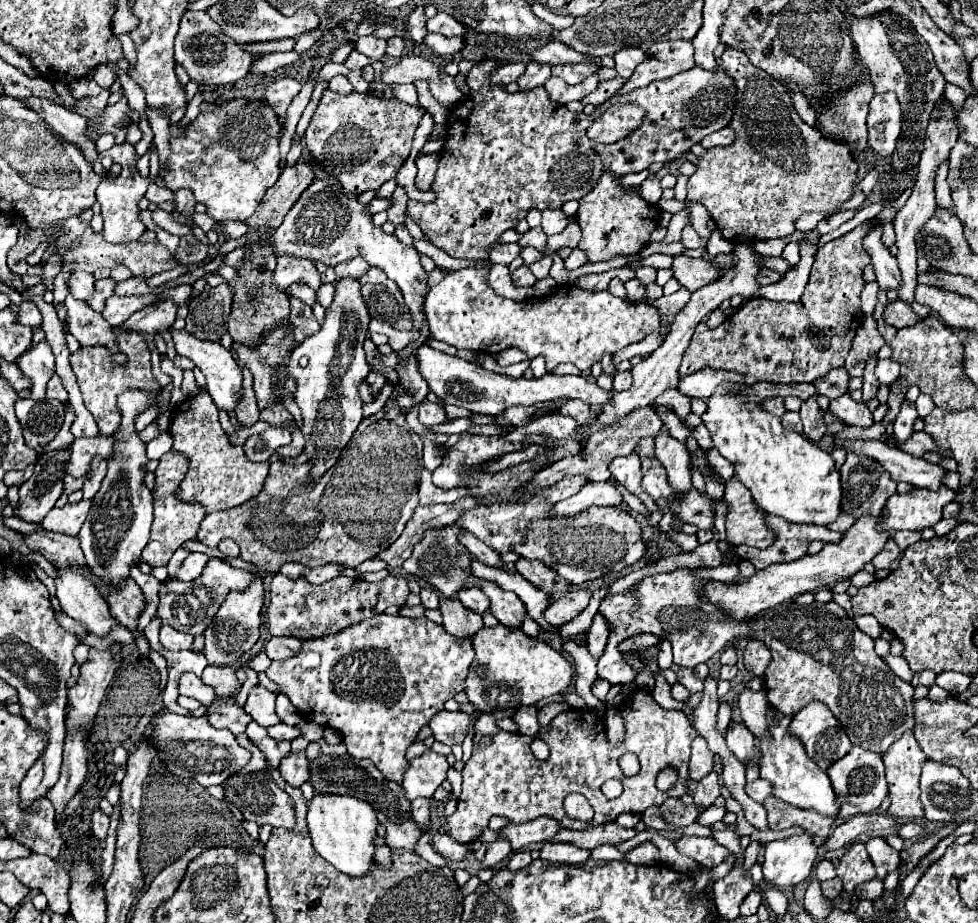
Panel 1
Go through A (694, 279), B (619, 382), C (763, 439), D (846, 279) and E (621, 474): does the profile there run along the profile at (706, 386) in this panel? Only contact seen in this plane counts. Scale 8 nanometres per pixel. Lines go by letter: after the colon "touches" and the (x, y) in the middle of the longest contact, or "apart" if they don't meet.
A: apart
B: apart
C: touches (727, 380)
D: touches (716, 368)
E: apart

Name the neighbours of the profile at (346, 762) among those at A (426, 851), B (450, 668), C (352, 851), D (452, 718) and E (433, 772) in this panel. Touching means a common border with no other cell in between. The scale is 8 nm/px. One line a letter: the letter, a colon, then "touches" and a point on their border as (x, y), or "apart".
A: touches (417, 842)
B: touches (375, 766)
C: touches (350, 795)
D: apart
E: touches (404, 794)

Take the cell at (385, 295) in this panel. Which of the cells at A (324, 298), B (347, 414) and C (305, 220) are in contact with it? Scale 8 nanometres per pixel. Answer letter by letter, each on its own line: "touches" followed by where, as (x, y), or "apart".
A: apart
B: touches (362, 297)
C: touches (398, 289)

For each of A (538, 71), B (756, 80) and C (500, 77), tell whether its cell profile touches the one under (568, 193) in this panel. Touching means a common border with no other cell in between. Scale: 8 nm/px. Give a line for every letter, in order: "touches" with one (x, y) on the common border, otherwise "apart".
A: touches (532, 88)
B: touches (734, 94)
C: touches (488, 76)

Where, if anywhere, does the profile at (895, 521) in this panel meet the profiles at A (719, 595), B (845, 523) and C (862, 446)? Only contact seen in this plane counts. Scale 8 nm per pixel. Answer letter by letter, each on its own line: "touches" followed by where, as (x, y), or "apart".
A: touches (883, 523)
B: apart
C: touches (929, 489)

